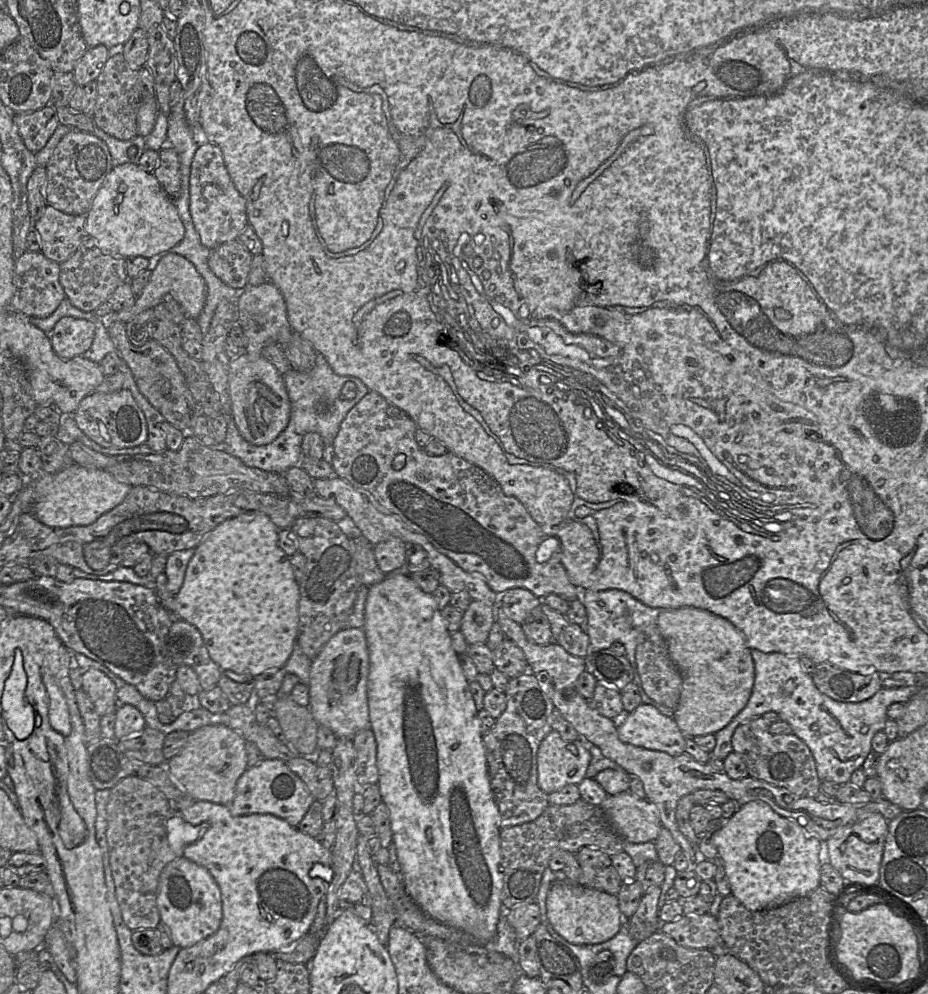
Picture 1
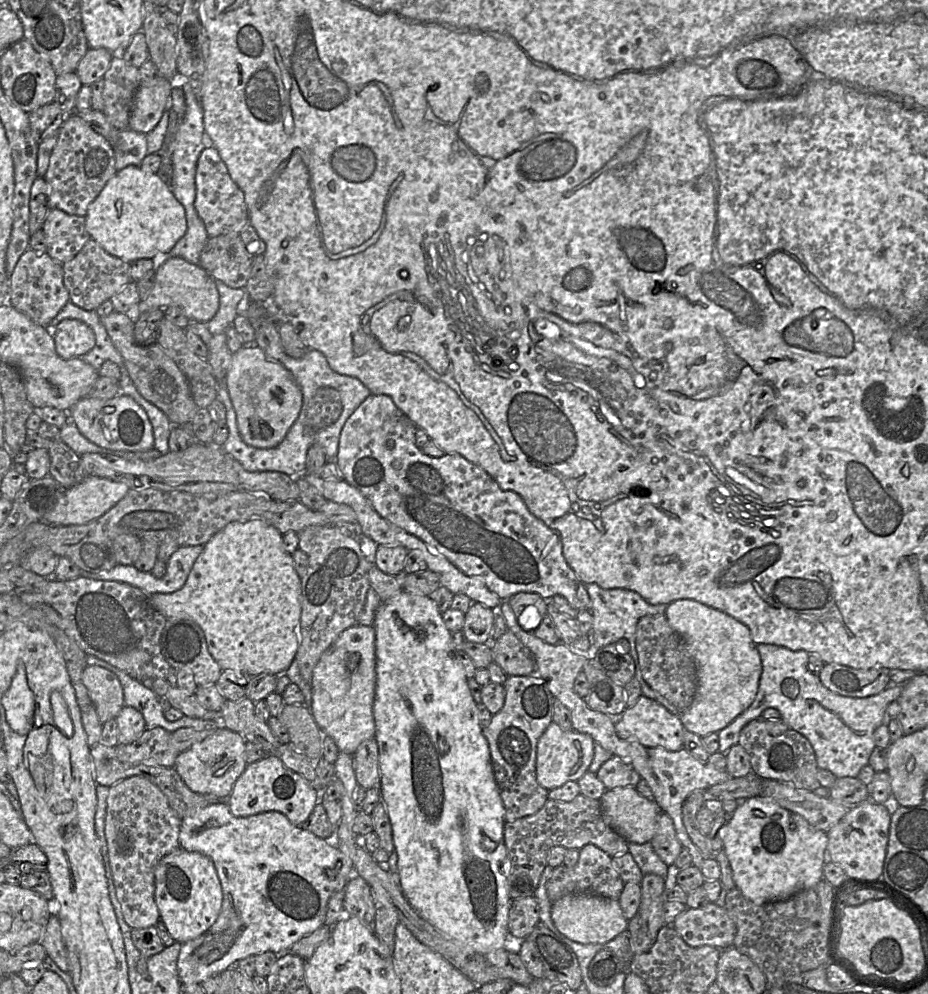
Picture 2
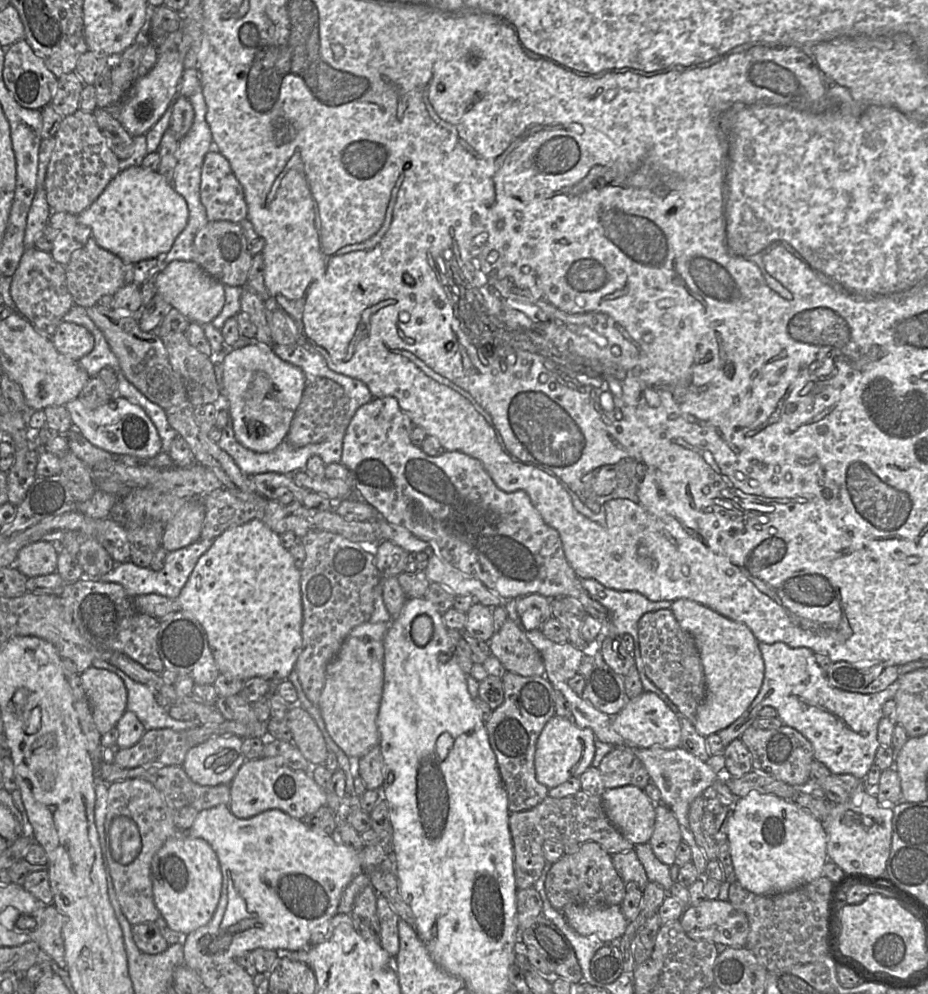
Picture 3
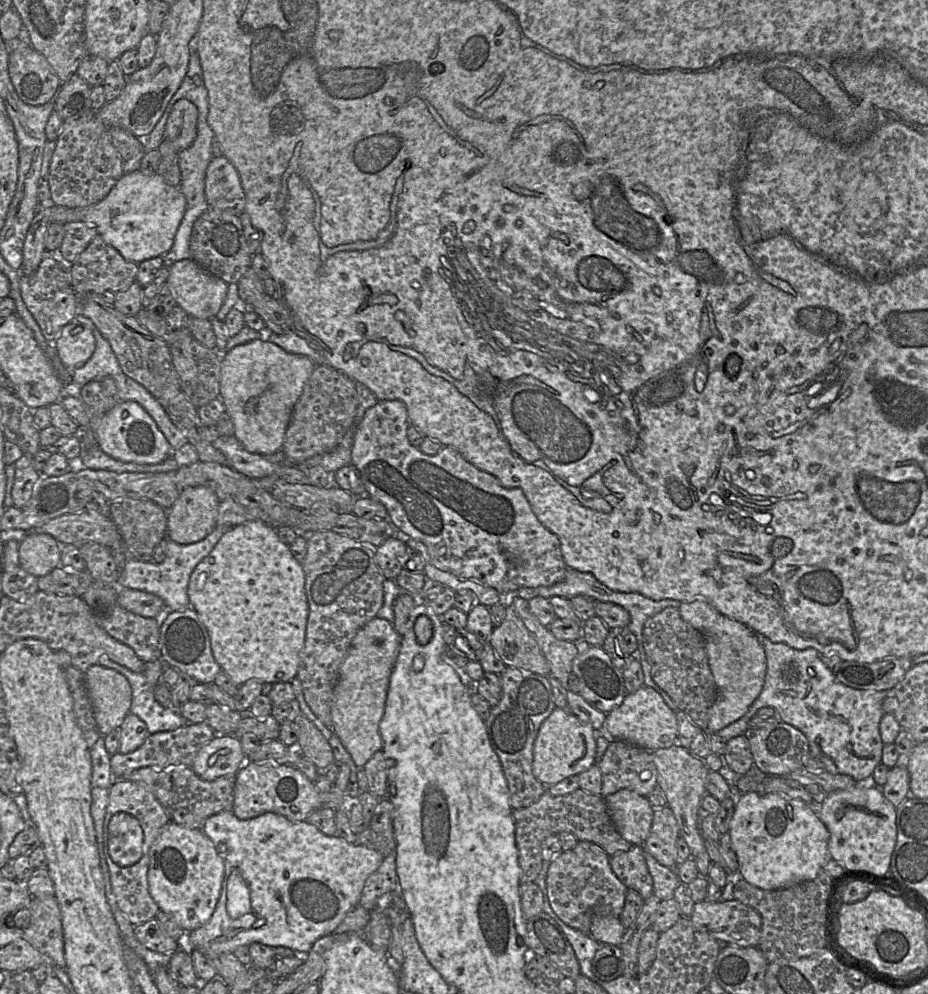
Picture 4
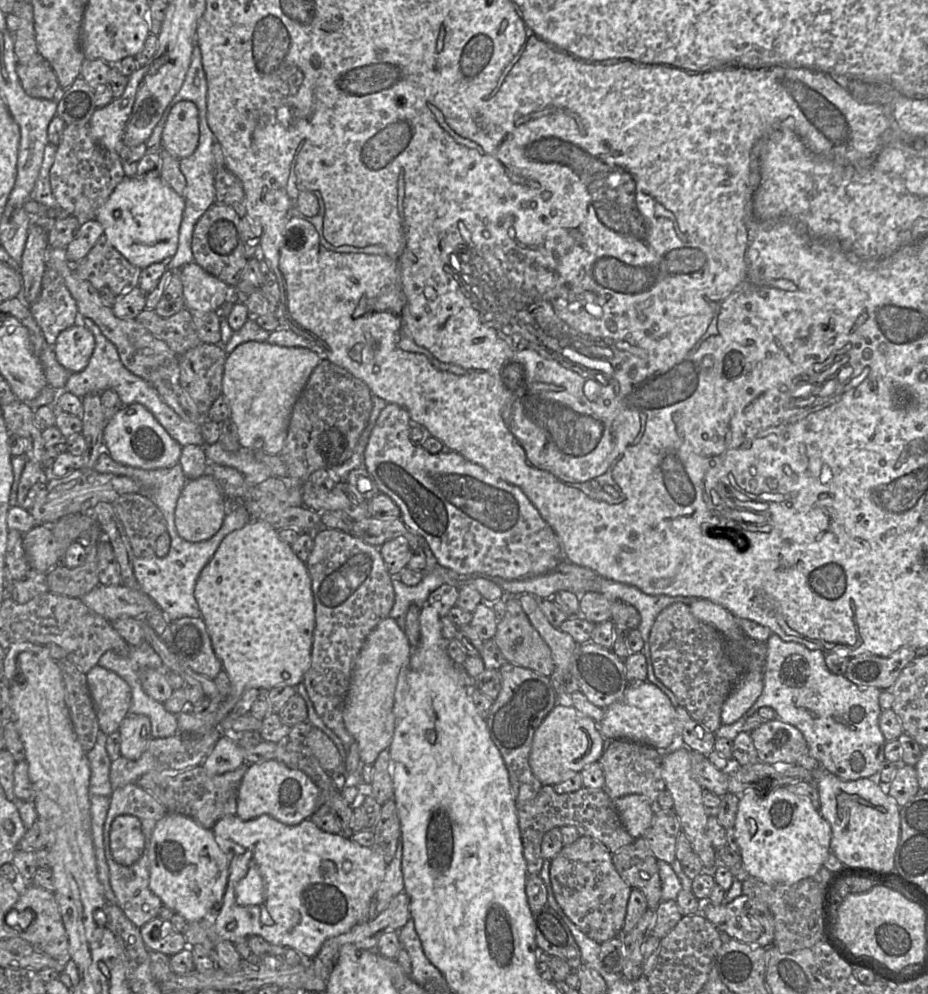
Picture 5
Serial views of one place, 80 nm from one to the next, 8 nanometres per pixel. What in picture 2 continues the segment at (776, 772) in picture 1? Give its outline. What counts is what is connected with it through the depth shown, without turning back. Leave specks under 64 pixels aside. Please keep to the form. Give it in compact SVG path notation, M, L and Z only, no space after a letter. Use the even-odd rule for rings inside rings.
M755 719L750 721L742 730L738 744L750 756L752 773L761 779L776 780L792 784L798 789L814 791L818 788L818 766L815 753L810 742L799 732L788 729L783 734L772 736L765 726L765 721Z

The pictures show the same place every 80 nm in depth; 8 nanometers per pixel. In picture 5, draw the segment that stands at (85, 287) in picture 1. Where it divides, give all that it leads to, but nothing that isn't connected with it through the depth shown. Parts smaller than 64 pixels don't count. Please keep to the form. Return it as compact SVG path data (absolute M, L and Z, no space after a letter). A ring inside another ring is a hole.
M104 234L98 238L88 254L74 264L74 271L78 278L89 281L97 290L107 287L115 296L138 286L141 270L142 269L130 264L130 262L109 243Z

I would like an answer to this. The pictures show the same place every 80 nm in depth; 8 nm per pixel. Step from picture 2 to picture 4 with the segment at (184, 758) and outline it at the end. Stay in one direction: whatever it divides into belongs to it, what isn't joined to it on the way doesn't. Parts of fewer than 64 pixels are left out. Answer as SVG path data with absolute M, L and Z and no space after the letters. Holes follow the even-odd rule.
M216 735L200 749L191 768L200 778L212 781L236 774L246 760L248 756L243 752L240 738L235 735Z

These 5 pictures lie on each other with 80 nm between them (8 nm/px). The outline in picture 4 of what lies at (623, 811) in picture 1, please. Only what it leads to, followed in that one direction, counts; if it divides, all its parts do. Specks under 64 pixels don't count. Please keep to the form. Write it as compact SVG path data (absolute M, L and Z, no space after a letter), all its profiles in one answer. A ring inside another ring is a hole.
M621 789L604 797L611 820L619 834L632 845L646 841L655 808L647 797L628 789Z

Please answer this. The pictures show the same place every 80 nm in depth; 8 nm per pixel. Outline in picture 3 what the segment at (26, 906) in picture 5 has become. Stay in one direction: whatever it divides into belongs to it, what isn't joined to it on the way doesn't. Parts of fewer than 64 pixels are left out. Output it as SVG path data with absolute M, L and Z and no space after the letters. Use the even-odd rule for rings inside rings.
M49 904L43 908L42 924L30 932L30 940L46 952L52 960L62 969L66 969L65 949L62 936L64 916L55 905Z

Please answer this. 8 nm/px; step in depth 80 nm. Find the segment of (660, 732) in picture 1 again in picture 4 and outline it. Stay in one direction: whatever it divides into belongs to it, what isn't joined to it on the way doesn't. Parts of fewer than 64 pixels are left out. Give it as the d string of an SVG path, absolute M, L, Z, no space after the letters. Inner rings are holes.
M642 685L636 692L626 693L622 703L607 713L603 728L599 733L606 734L613 740L624 740L648 751L655 751L669 748L677 743L678 721L676 713L668 707L662 696L653 688Z

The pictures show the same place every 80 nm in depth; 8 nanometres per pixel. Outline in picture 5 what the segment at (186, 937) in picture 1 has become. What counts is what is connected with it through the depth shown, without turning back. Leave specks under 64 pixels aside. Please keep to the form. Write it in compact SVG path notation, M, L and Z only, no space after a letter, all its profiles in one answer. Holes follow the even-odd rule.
M167 813L158 821L149 848L149 889L162 904L180 914L187 923L204 920L213 912L217 903L222 903L225 893L232 853L224 853L216 842L211 829L197 824L193 819Z

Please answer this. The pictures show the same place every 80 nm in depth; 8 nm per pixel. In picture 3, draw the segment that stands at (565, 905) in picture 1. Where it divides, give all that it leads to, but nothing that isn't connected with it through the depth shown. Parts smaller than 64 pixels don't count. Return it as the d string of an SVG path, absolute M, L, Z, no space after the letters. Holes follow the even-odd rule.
M567 905L562 911L567 923L583 936L596 936L605 943L617 943L628 920L621 906Z

